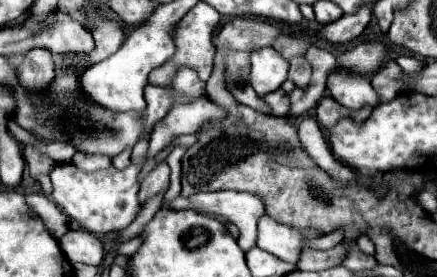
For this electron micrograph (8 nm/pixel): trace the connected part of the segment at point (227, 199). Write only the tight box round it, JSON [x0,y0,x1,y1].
[166,191,266,251]

